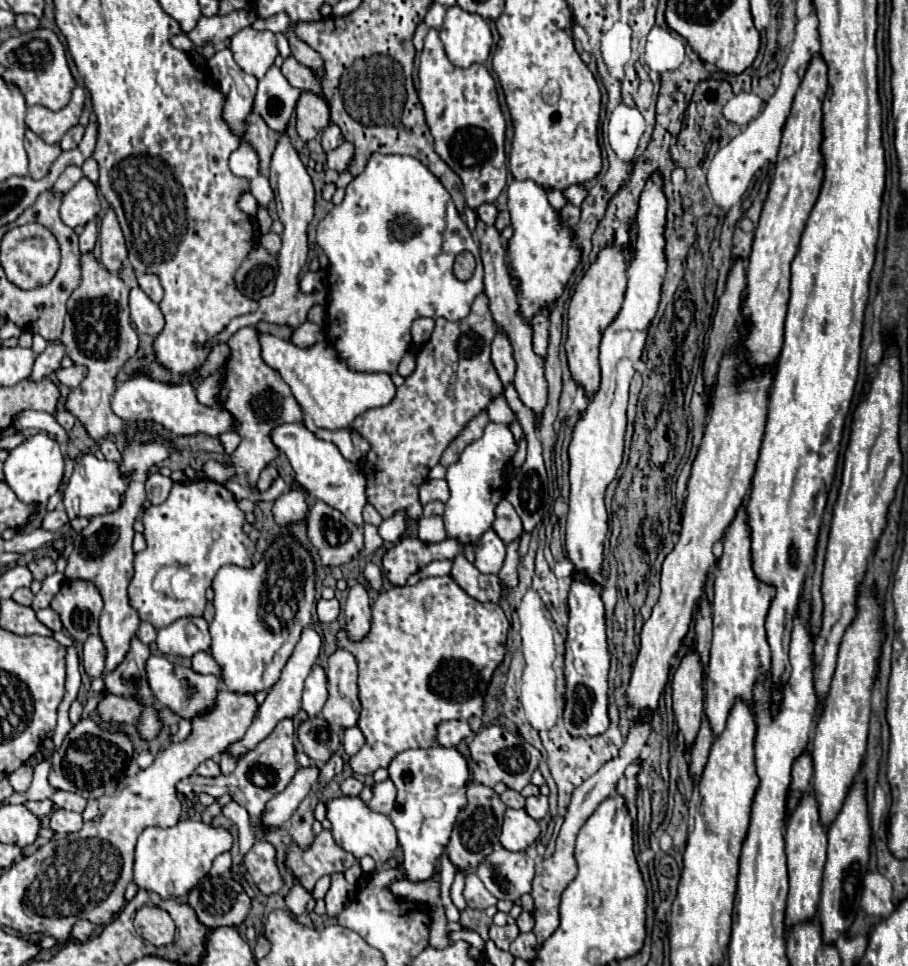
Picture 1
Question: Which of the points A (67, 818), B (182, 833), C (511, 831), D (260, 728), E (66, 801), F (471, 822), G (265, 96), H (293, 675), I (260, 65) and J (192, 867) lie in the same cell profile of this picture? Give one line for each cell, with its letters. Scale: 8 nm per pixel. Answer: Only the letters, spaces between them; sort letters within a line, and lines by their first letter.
A
B J
C
D H
E
F
G
I

